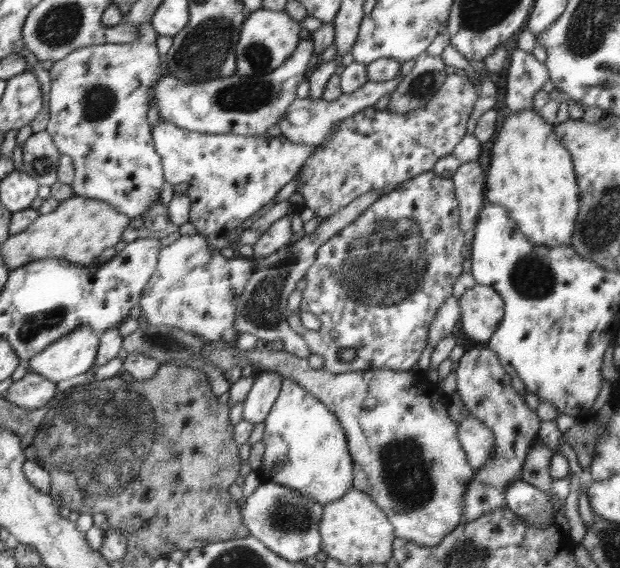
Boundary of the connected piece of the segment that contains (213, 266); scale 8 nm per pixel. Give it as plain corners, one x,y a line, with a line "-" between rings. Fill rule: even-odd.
204,235
181,236
160,249
156,269
141,291
136,313
144,315
153,326
168,326
200,335
214,344
232,344
240,333
234,326
238,297
255,266
246,257
230,258
212,250

